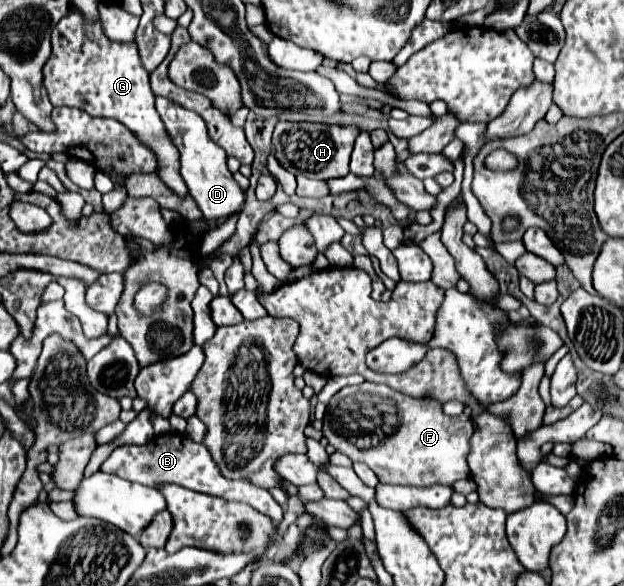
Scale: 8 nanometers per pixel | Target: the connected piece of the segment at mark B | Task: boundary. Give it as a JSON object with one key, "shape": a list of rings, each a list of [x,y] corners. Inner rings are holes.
{"shape":[[[171,432],[171,434],[155,436],[151,442],[143,444],[143,446],[135,446],[135,444],[117,446],[111,452],[111,456],[103,462],[101,470],[107,474],[117,474],[121,478],[127,478],[131,482],[141,482],[141,484],[153,486],[153,488],[161,482],[171,482],[171,484],[185,486],[189,490],[215,494],[215,496],[235,500],[235,502],[247,502],[249,506],[255,506],[261,514],[269,516],[271,520],[275,520],[275,522],[283,520],[283,508],[273,500],[273,496],[267,490],[255,488],[255,486],[251,486],[251,482],[245,482],[245,480],[223,478],[219,472],[219,466],[211,458],[209,450],[203,444],[193,442],[185,434]]]}

